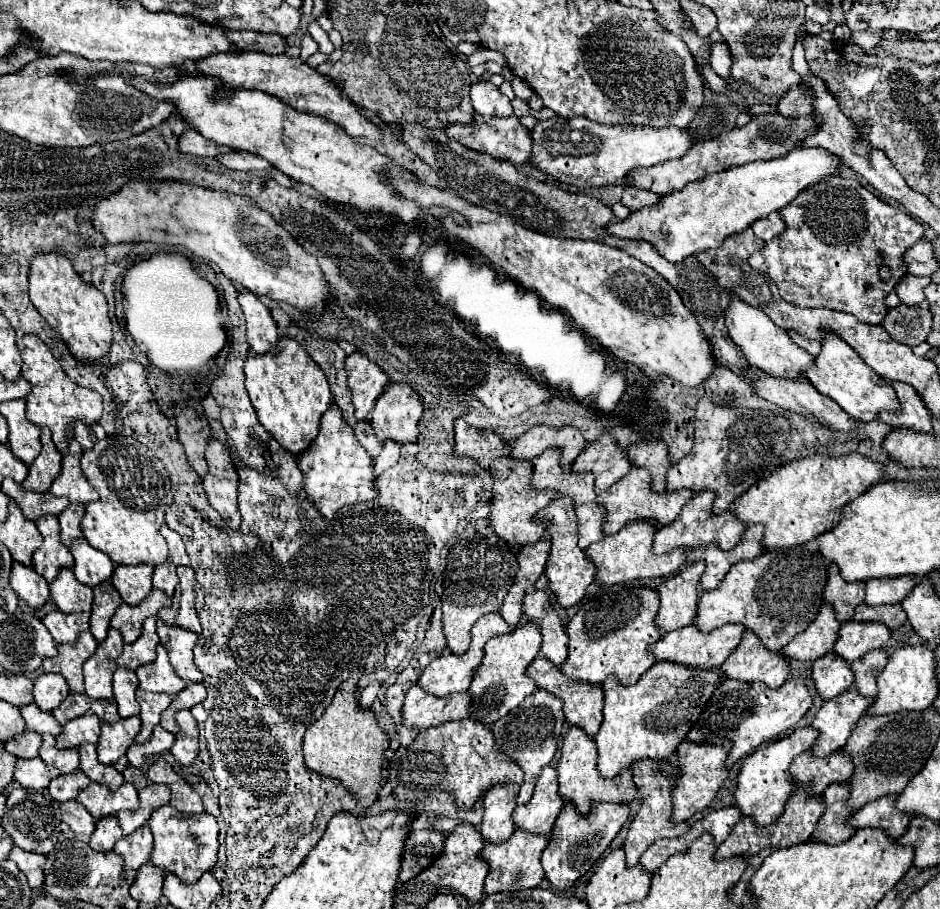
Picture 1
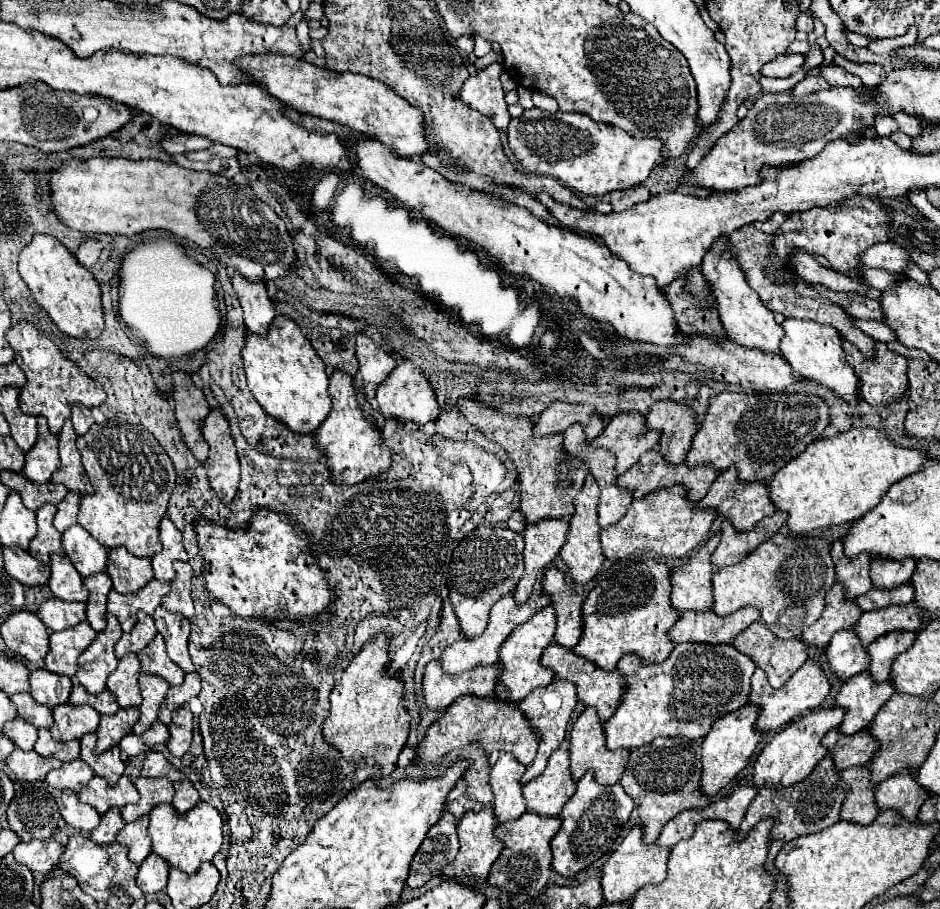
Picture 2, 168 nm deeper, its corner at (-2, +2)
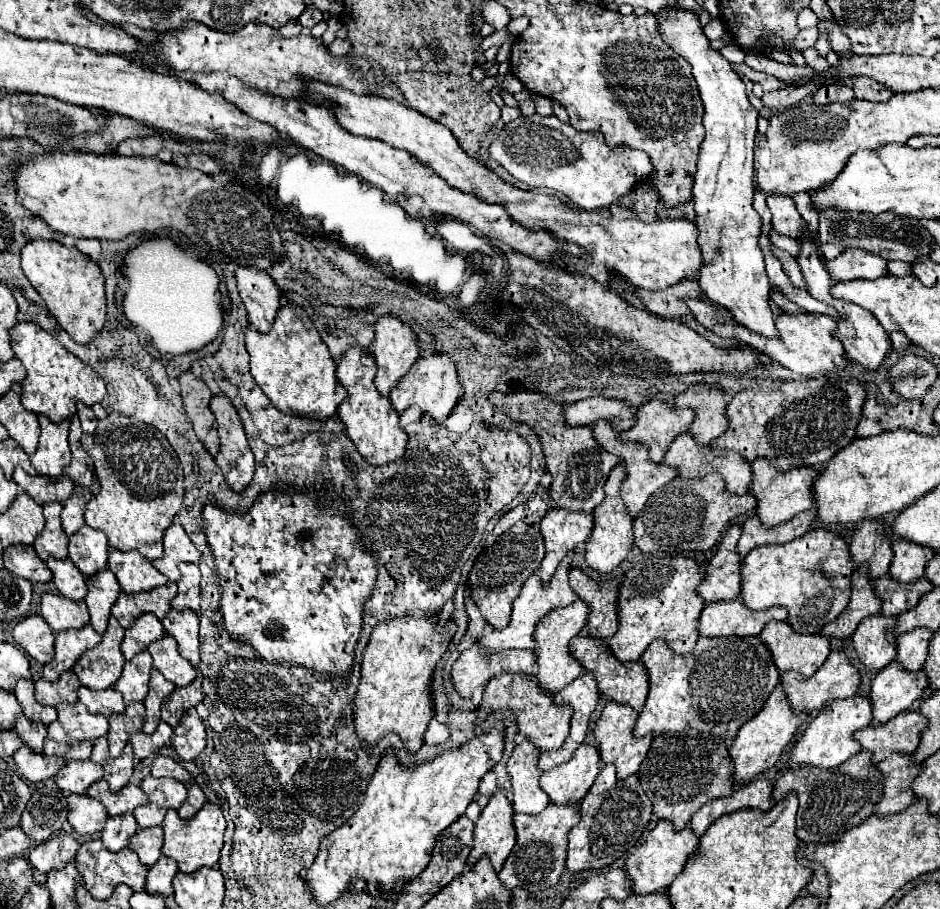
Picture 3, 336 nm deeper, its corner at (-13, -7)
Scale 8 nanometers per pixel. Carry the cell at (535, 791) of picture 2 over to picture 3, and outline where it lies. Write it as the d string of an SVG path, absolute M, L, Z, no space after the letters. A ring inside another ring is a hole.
M582 744L566 764L546 770L540 778L542 790L554 804L582 802L600 772L600 754L594 744Z

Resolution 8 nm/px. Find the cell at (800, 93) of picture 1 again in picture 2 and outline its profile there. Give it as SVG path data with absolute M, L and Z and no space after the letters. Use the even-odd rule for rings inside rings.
M805 77L803 81L799 81L797 85L795 85L795 89L791 91L791 95L793 97L797 97L797 99L801 99L801 97L805 97L805 95L811 95L811 93L815 93L815 91L821 91L821 89L829 89L831 85L823 79L823 77Z

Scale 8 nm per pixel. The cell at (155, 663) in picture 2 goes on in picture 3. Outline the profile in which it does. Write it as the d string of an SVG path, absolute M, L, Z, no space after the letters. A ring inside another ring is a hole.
M166 634L164 638L152 642L148 646L148 652L152 654L152 660L154 660L154 666L162 672L162 676L166 680L170 680L174 686L184 686L184 684L190 684L194 678L196 678L196 668L184 660L178 652L178 646L176 646L176 640Z

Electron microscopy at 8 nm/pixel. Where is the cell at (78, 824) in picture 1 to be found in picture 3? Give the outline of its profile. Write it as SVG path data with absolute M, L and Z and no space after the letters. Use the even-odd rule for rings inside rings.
M88 794L68 796L68 822L78 834L90 836L94 832L100 832L106 824L106 818L108 812L102 802L90 798Z

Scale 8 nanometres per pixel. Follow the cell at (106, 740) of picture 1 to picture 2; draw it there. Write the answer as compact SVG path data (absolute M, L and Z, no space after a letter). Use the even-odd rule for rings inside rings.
M135 707L121 709L115 715L101 715L101 723L99 723L99 729L95 733L99 739L95 751L105 753L111 747L115 747L125 735L129 735L133 731L133 725L137 723L139 715L141 713Z

